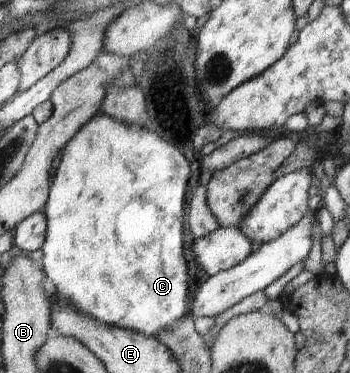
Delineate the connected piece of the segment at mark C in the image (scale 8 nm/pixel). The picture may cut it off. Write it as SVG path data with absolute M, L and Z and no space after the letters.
M102 112L95 114L87 124L78 130L78 133L65 145L60 156L61 163L59 163L57 173L52 173L54 176L53 185L50 186L48 199L43 209L46 218L46 237L42 247L43 259L39 265L45 276L53 281L56 292L62 296L71 310L80 315L88 316L95 322L110 326L110 329L120 328L156 338L162 330L175 328L186 316L190 315L192 295L189 285L187 285L189 267L187 267L185 249L183 249L183 205L186 201L188 181L192 174L189 161L179 149L169 145L151 127L139 128L124 125Z

